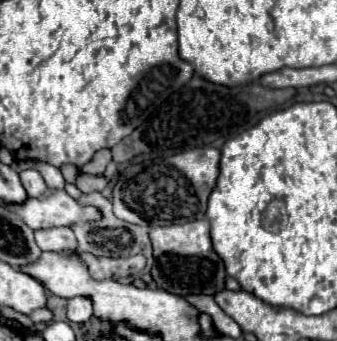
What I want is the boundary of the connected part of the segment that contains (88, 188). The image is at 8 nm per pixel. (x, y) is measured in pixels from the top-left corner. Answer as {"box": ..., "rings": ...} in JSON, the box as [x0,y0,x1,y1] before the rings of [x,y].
{"box":[75,173,107,193],"rings":[[[77,173],[77,179],[75,179],[75,185],[83,191],[83,193],[93,193],[93,191],[101,191],[107,187],[107,181],[105,177],[95,177],[95,175],[87,175],[87,173]]]}

